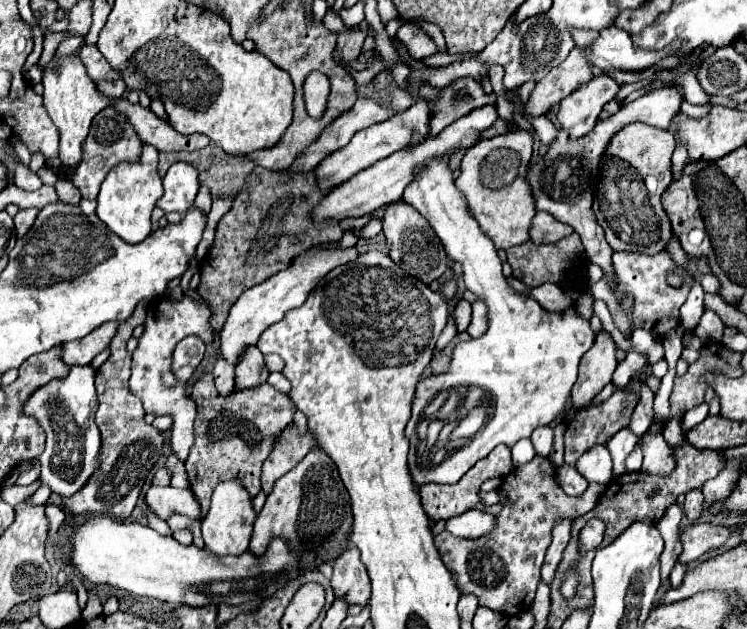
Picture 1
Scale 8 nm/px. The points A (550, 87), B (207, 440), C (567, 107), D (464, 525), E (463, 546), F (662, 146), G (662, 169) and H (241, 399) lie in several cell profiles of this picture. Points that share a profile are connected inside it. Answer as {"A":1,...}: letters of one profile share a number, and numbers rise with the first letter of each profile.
{"A":1,"B":2,"C":3,"D":4,"E":5,"F":6,"G":6,"H":2}

